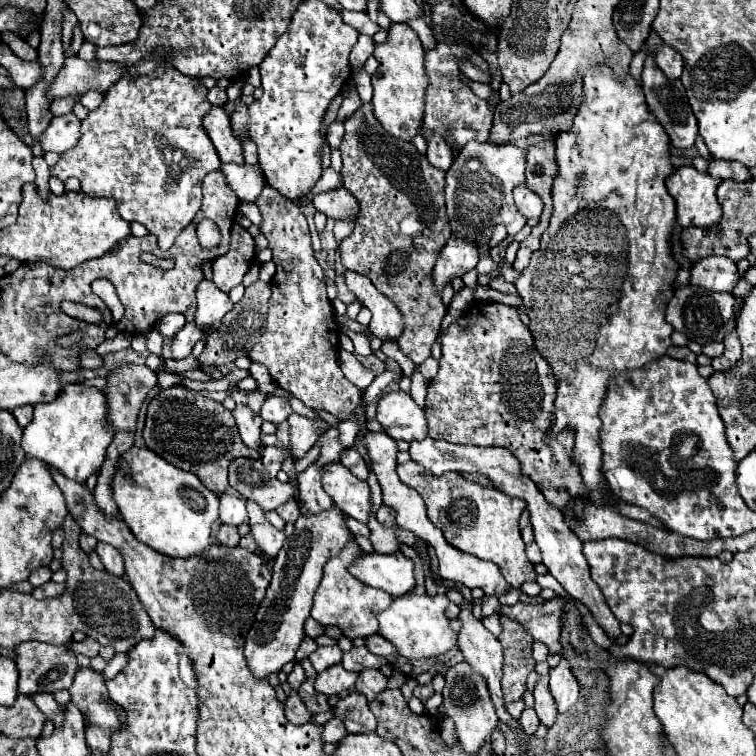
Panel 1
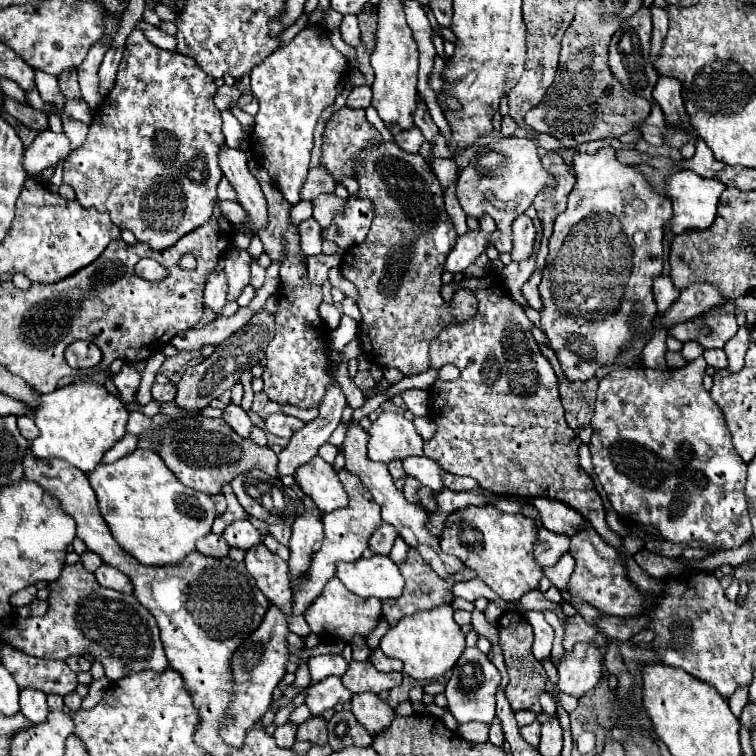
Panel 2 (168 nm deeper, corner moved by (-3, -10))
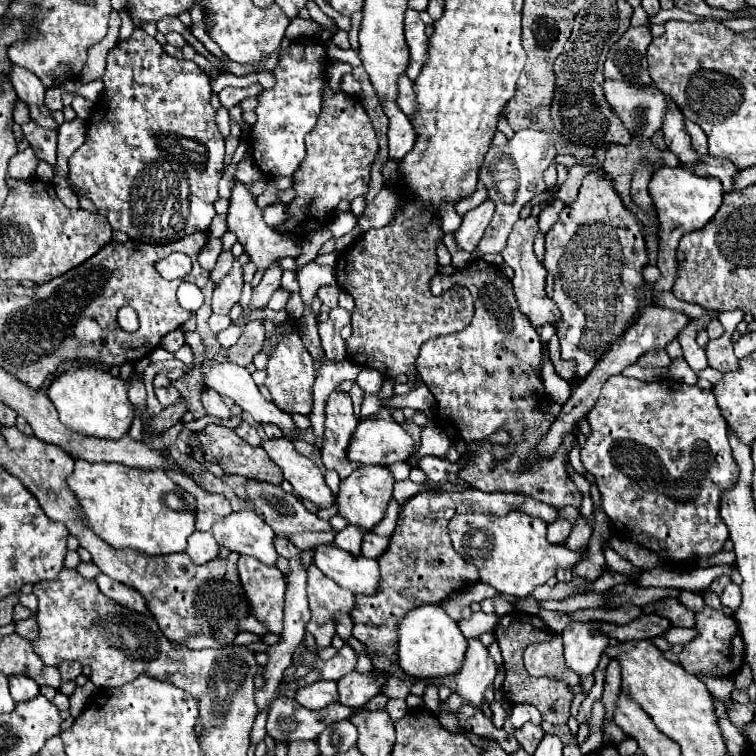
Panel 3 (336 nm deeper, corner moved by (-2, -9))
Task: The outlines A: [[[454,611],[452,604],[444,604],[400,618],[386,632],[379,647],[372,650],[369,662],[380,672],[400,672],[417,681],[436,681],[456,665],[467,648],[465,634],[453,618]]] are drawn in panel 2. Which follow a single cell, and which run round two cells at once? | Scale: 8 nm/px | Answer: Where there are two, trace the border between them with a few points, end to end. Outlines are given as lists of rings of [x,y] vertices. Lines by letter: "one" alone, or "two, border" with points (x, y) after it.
A: two, border (378, 647), (386, 654), (398, 659), (402, 663), (403, 672)

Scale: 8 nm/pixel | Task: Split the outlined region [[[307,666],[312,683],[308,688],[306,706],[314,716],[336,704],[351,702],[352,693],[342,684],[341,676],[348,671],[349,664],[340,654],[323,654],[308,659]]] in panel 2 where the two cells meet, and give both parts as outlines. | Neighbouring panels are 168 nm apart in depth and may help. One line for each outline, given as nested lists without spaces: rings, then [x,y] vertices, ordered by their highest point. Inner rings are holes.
[[[323,654],[309,658],[307,666],[312,683],[317,683],[329,676],[343,676],[348,671],[349,664],[340,654]]]
[[[329,676],[317,683],[310,683],[306,696],[306,706],[314,716],[320,716],[324,710],[334,708],[336,704],[351,702],[352,693],[342,684],[339,676]]]

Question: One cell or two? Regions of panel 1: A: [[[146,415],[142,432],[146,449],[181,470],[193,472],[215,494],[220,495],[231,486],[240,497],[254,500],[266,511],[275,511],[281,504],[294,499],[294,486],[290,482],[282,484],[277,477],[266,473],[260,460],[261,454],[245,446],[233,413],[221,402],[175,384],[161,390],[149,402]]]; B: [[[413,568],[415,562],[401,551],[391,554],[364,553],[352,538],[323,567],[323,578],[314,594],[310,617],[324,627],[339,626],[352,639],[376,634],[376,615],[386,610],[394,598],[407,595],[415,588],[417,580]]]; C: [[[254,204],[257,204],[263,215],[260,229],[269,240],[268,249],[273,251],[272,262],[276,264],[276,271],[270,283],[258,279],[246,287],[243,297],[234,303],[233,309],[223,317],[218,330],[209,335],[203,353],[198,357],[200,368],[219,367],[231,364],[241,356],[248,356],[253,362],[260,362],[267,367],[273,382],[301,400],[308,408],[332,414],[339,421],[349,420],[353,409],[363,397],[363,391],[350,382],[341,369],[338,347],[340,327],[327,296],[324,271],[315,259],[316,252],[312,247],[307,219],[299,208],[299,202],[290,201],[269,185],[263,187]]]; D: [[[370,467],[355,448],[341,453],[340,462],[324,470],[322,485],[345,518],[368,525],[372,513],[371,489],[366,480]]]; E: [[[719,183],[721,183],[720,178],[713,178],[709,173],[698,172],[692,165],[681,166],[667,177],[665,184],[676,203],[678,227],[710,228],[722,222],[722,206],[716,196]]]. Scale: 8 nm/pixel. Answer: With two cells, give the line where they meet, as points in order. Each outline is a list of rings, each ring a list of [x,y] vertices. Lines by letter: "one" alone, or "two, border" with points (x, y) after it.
A: two, border (259, 459), (248, 456), (235, 457), (227, 467), (228, 485)
B: two, border (364, 554), (348, 570), (364, 583), (386, 591), (393, 598)
C: two, border (270, 283), (271, 293), (267, 305), (263, 333), (246, 352), (247, 355)
D: two, border (340, 461), (352, 473), (365, 480)
E: one

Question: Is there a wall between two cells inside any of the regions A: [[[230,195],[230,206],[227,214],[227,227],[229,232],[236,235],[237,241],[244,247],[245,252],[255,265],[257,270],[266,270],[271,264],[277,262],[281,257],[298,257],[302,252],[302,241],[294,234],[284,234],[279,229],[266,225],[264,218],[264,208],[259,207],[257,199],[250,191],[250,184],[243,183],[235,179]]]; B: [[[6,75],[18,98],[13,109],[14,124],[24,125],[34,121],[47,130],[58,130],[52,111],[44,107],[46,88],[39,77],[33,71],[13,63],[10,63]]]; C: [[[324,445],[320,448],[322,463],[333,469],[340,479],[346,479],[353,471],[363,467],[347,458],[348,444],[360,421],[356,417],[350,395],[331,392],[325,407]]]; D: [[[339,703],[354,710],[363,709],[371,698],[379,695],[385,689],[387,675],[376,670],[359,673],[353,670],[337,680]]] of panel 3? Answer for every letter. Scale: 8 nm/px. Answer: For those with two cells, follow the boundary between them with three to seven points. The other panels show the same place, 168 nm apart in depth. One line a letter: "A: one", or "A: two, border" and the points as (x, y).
A: one
B: two, border (18, 98), (28, 106), (31, 120)
C: one
D: one

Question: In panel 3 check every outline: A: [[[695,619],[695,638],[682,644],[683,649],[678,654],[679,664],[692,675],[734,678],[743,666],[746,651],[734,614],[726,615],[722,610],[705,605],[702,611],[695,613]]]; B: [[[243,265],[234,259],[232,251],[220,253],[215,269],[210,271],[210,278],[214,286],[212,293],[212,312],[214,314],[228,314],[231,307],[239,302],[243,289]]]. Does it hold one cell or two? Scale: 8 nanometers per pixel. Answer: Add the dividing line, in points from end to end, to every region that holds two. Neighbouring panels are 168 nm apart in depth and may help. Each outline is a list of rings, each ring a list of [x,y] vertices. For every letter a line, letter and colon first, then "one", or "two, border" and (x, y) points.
A: one
B: two, border (234, 259), (230, 268), (216, 286)

